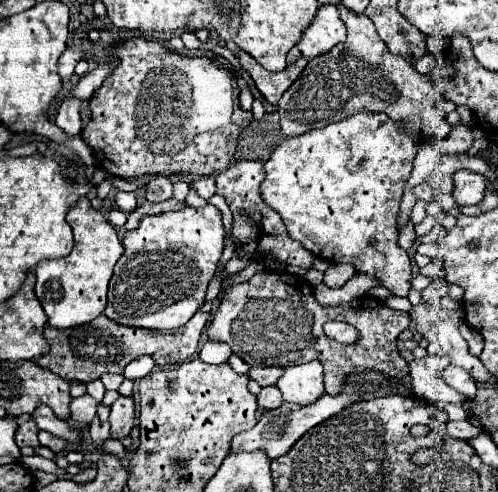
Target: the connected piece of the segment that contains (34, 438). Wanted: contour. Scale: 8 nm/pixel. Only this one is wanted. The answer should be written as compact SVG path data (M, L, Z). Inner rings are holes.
M28 419L26 423L22 423L18 429L16 429L16 443L18 447L24 447L24 445L30 445L30 447L38 447L38 427L32 419Z

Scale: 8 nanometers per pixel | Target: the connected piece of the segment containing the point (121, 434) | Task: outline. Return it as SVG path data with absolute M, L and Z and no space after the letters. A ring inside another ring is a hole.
M120 397L110 409L110 433L112 439L124 439L134 427L134 401L130 397Z

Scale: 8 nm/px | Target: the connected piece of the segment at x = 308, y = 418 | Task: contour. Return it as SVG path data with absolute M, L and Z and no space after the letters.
M356 381L350 383L338 397L330 397L330 395L324 395L320 397L314 405L308 405L308 407L302 407L302 405L292 405L292 403L284 403L282 407L274 409L274 411L266 411L264 417L250 429L250 431L244 431L244 433L238 433L234 439L232 439L232 445L230 445L230 451L232 453L242 453L242 451L264 451L270 459L276 459L284 453L288 453L288 449L292 449L292 445L312 427L316 427L318 423L330 419L332 415L340 413L340 409L352 405L358 401L358 397L364 397L366 393L362 391L362 387L356 387Z

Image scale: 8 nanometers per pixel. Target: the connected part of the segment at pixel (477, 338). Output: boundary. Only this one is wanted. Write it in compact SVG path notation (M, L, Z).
M464 323L464 325L462 325L462 337L468 341L470 353L478 357L480 351L482 351L482 335L480 335L474 327L470 327L468 323Z

